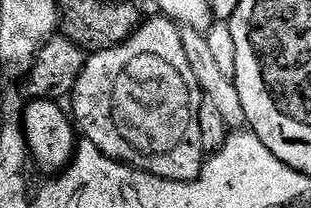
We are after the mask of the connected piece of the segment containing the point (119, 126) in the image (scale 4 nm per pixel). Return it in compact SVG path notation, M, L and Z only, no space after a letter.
M170 17L158 18L144 18L139 28L121 45L88 54L85 69L69 99L70 110L82 138L97 145L97 149L110 159L117 159L162 179L188 183L203 172L205 162L199 120L205 96L189 65L189 57L185 55L180 24Z

